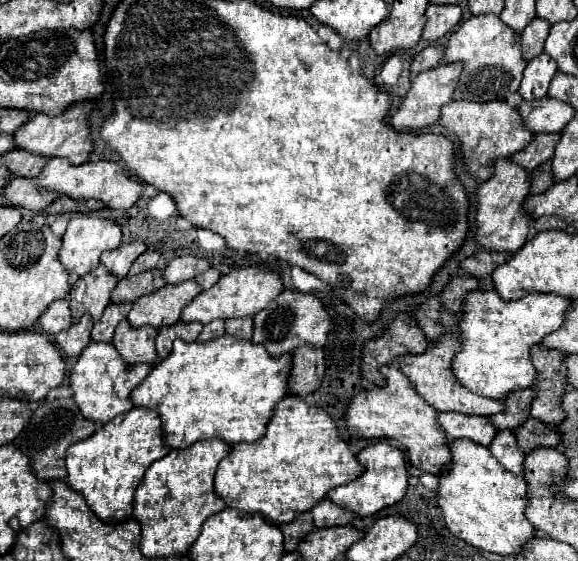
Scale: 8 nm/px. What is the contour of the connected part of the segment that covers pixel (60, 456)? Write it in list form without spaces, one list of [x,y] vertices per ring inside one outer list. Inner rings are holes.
[[[55,399],[41,403],[21,433],[17,447],[33,461],[33,471],[41,481],[61,481],[67,477],[65,469],[65,451],[69,445],[87,439],[95,431],[95,423],[85,419],[73,399]]]

